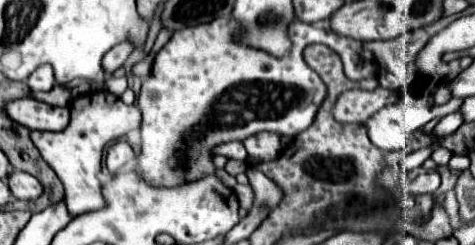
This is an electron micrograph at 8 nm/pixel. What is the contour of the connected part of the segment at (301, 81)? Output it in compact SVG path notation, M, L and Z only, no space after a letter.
M233 17L213 19L211 23L187 27L173 33L171 41L157 53L153 69L149 77L143 79L141 95L137 99L137 105L143 113L143 125L141 125L143 139L137 171L145 177L147 183L157 187L175 187L205 175L213 175L215 165L211 161L211 149L219 143L243 141L259 131L273 131L277 135L295 137L299 131L307 129L313 123L317 107L325 99L325 83L321 83L319 75L303 61L303 49L311 43L321 43L333 49L341 57L343 71L349 79L367 79L369 75L375 75L375 69L381 71L381 67L373 67L373 71L371 69L365 71L361 67L363 61L361 41L341 37L333 31L313 27L303 21L289 23L287 31L291 49L285 57L273 57L263 49L255 49L241 43L241 35L237 35L241 33L241 23L235 21Z

